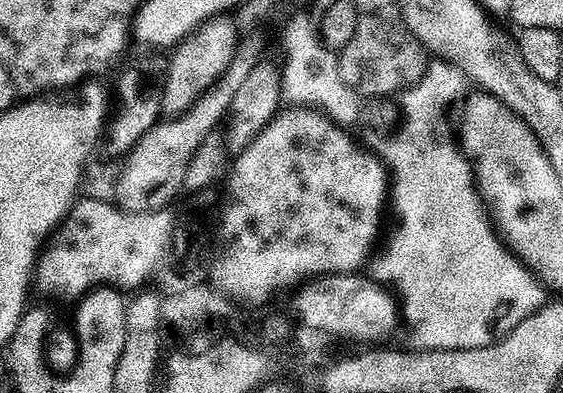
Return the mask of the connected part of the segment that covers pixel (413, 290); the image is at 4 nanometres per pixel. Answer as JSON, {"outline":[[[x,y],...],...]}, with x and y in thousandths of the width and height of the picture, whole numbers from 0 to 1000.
{"outline":[[[782,148],[771,150],[757,170],[746,204],[739,214],[726,216],[718,234],[710,237],[710,316],[705,318],[696,341],[686,344],[679,354],[684,359],[677,366],[677,387],[673,384],[673,405],[684,420],[689,445],[694,450],[694,539],[705,547],[705,583],[691,601],[691,623],[684,631],[684,651],[673,654],[675,649],[671,649],[661,664],[659,684],[663,682],[663,692],[659,690],[659,702],[671,723],[689,728],[709,756],[709,774],[716,786],[718,822],[721,814],[726,822],[728,840],[734,842],[734,875],[741,883],[741,891],[833,893],[845,885],[872,883],[874,875],[883,873],[886,850],[902,847],[915,824],[915,804],[901,804],[901,789],[906,789],[904,774],[915,776],[915,763],[922,758],[922,768],[929,768],[934,779],[961,779],[972,763],[972,756],[968,756],[972,743],[961,715],[933,679],[924,651],[906,639],[895,608],[886,598],[870,542],[856,511],[844,455],[842,420],[835,415],[828,389],[815,374],[806,338],[805,346],[798,338],[798,272],[810,254],[821,252],[819,257],[824,257],[828,252],[826,214],[829,216],[829,196],[819,176]]]}

